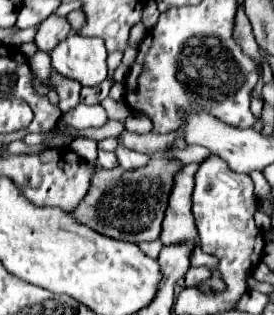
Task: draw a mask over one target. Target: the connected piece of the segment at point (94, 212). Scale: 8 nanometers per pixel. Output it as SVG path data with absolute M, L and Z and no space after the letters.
M154 157L150 165L136 169L136 171L124 171L122 167L114 169L94 169L90 179L90 189L86 197L80 201L76 209L70 211L70 215L94 229L100 235L114 237L118 241L128 243L142 243L142 241L154 241L160 237L162 231L162 219L166 211L166 201L170 195L170 185L174 171L178 171L182 163L168 159L168 157Z

